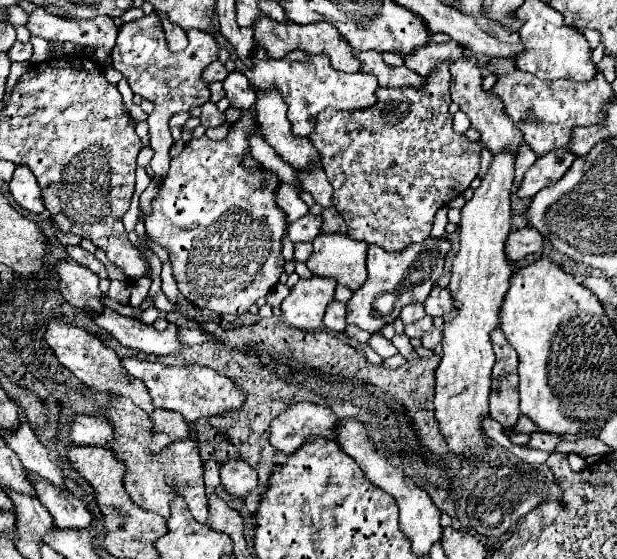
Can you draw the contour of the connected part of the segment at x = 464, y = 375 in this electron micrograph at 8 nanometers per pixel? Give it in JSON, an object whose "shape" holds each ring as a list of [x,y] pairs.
{"shape":[[[504,150],[504,152],[498,152],[494,154],[492,158],[492,164],[488,168],[488,172],[482,176],[482,184],[474,190],[472,198],[464,204],[462,208],[462,222],[460,222],[460,250],[456,252],[456,258],[452,262],[452,278],[450,278],[450,284],[448,284],[448,290],[452,294],[452,300],[454,300],[454,308],[452,312],[444,314],[444,332],[442,332],[442,358],[440,358],[440,364],[436,368],[436,398],[434,398],[434,406],[436,406],[436,420],[440,424],[440,432],[444,434],[448,446],[456,452],[462,452],[466,448],[470,448],[470,456],[472,454],[478,454],[482,450],[488,448],[488,442],[486,438],[482,436],[482,420],[488,416],[488,392],[490,392],[490,374],[492,374],[492,364],[494,364],[494,352],[492,352],[492,346],[490,346],[490,332],[498,326],[498,310],[500,310],[500,304],[504,300],[504,292],[508,292],[508,284],[510,284],[510,266],[508,266],[508,260],[504,256],[504,240],[510,232],[510,194],[512,194],[512,182],[514,182],[514,154],[510,150]]]}

